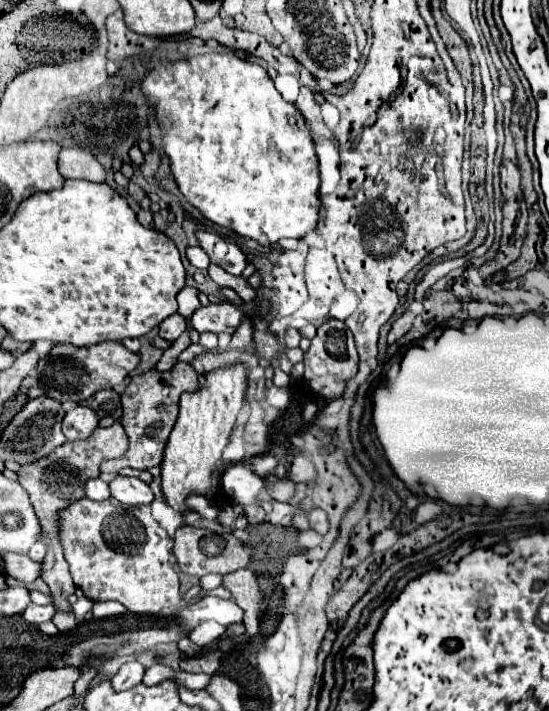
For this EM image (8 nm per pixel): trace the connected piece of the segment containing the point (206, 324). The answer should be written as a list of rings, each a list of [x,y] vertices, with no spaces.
[[[229,302],[223,304],[209,304],[199,308],[193,314],[193,328],[203,334],[203,332],[213,332],[213,334],[233,334],[243,318],[243,312]]]

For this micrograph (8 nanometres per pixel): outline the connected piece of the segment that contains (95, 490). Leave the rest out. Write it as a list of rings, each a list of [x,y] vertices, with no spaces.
[[[101,478],[89,480],[87,486],[85,486],[85,494],[87,494],[87,498],[91,498],[91,500],[107,500],[107,498],[111,496],[109,484],[103,482]]]

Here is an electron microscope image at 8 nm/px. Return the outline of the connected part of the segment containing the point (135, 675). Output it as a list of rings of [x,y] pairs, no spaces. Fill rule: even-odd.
[[[127,662],[121,666],[121,670],[111,678],[111,686],[113,690],[129,690],[137,684],[141,684],[145,668],[139,662]]]

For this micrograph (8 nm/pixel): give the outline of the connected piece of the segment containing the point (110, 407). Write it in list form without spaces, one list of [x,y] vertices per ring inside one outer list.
[[[99,390],[81,404],[93,408],[93,412],[97,412],[99,418],[111,416],[117,420],[121,416],[121,402],[119,402],[119,394],[115,390]]]

